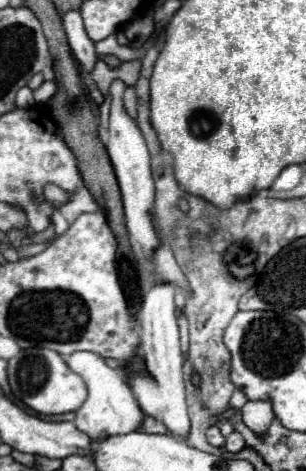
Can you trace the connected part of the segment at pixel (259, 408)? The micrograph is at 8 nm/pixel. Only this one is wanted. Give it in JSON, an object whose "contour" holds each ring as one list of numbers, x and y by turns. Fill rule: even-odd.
{"contour":[[247,402,241,410,241,416,245,426,251,428,253,434,265,434,275,418,269,402]]}

